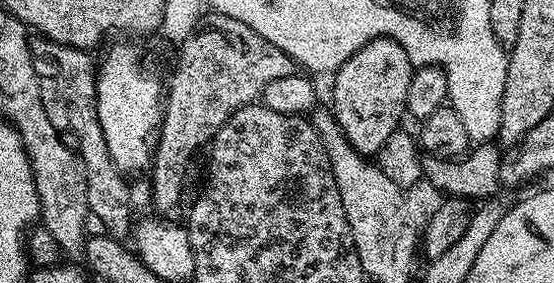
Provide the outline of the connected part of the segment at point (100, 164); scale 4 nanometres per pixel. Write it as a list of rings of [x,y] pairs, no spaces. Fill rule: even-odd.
[[[44,36],[34,37],[30,41],[29,51],[33,57],[39,96],[43,100],[43,112],[47,112],[47,120],[51,120],[58,132],[64,132],[70,139],[73,137],[77,141],[75,153],[81,159],[81,167],[85,169],[90,215],[94,219],[97,217],[105,225],[102,226],[104,233],[115,239],[128,239],[131,234],[131,207],[128,198],[130,183],[115,168],[107,152],[107,140],[103,140],[103,128],[99,128],[97,70],[95,58],[94,62],[92,58],[94,55],[90,51],[71,48]]]

